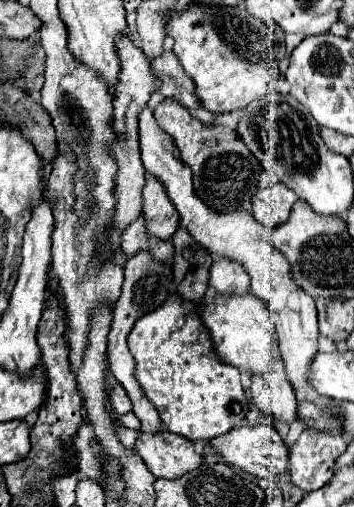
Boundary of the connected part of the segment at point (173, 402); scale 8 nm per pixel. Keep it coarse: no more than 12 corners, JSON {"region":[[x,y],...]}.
{"region":[[178,295],[136,321],[136,379],[170,433],[242,425],[240,371]]}

